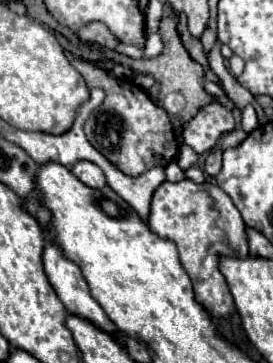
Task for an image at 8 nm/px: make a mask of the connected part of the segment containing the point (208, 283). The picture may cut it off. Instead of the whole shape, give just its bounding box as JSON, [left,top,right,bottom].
[148,178,248,316]

